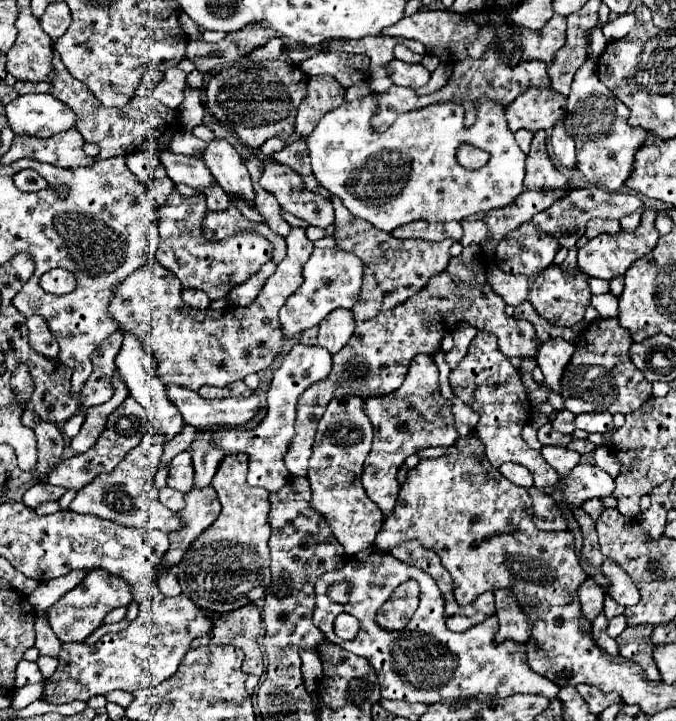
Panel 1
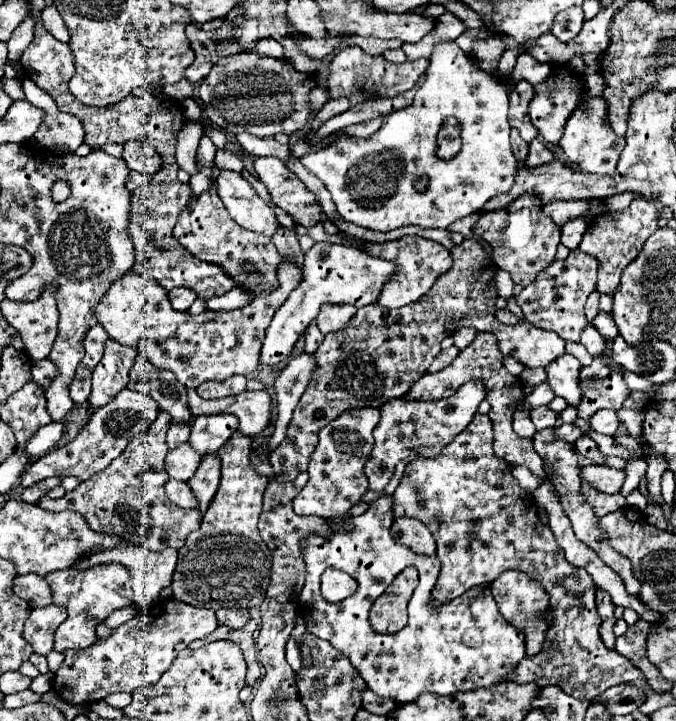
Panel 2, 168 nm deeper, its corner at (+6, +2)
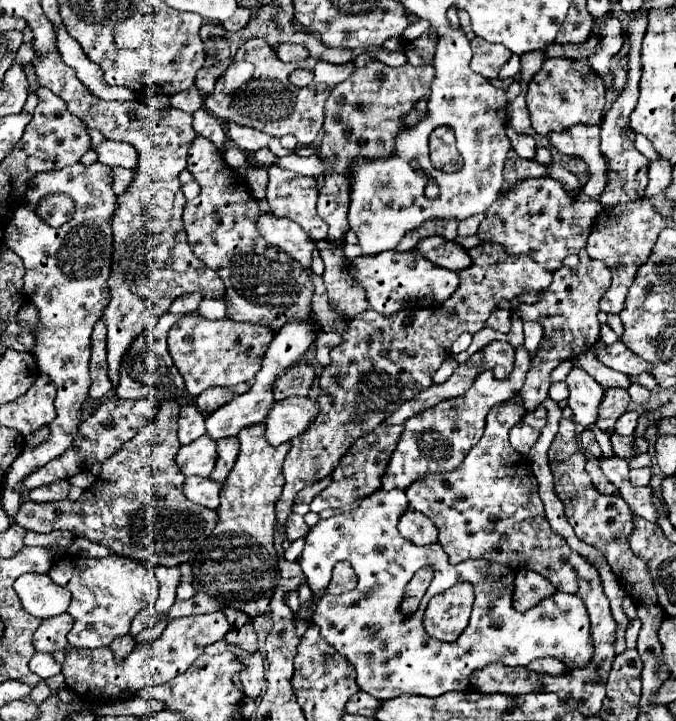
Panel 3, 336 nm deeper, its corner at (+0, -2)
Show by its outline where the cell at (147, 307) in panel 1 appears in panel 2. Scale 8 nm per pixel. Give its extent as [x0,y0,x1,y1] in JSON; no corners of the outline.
[95,261,301,387]

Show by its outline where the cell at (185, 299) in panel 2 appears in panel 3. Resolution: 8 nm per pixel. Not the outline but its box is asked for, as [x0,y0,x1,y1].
[171,293,201,315]

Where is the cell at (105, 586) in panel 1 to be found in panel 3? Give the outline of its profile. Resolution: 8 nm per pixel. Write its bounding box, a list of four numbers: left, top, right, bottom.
[49,557,159,649]

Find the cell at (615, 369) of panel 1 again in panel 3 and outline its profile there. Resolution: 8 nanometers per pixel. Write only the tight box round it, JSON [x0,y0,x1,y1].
[597,387,629,433]

